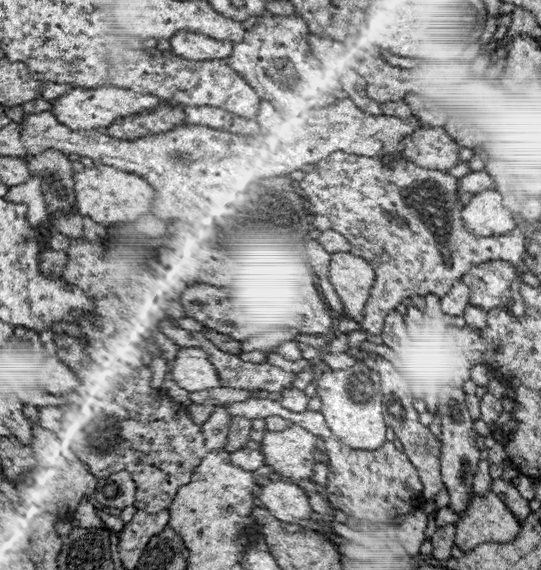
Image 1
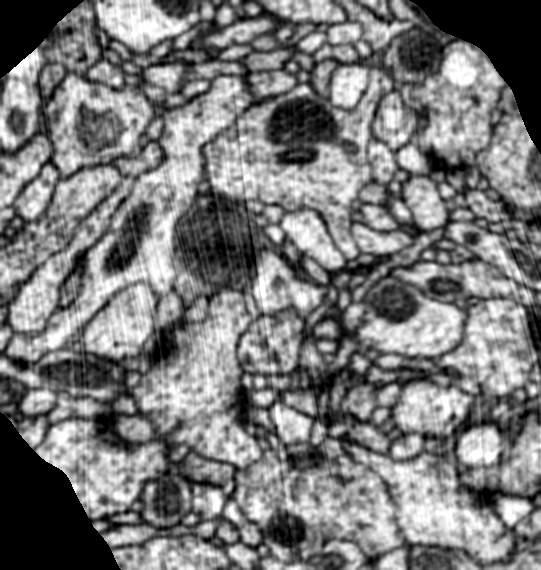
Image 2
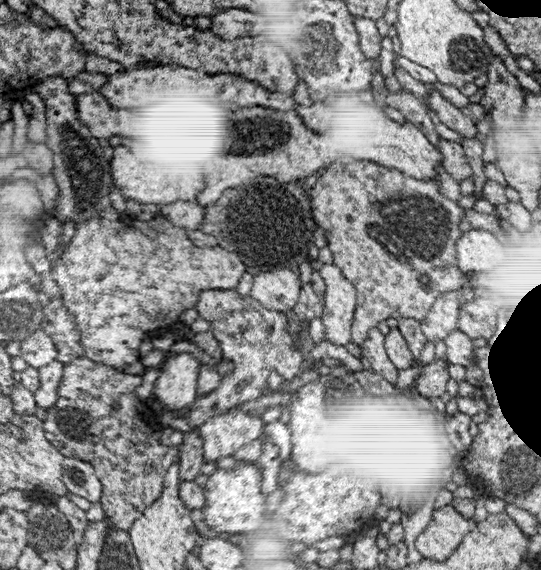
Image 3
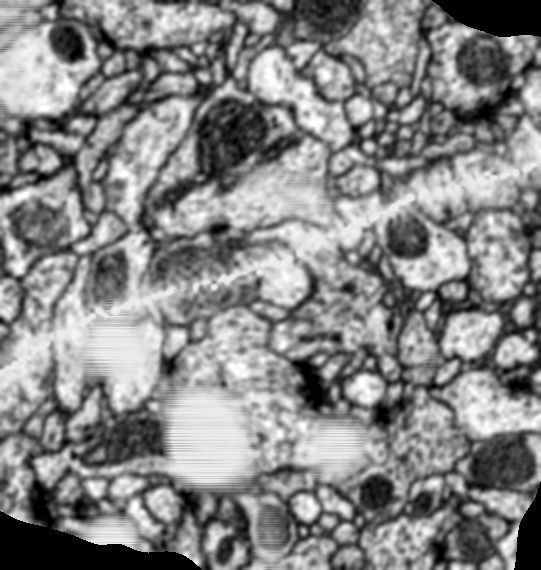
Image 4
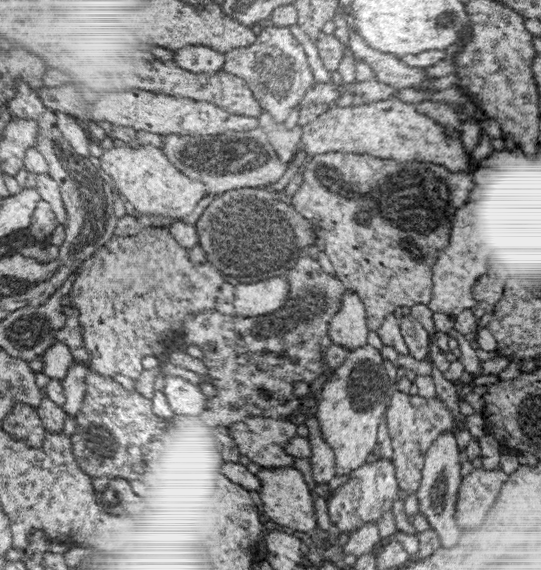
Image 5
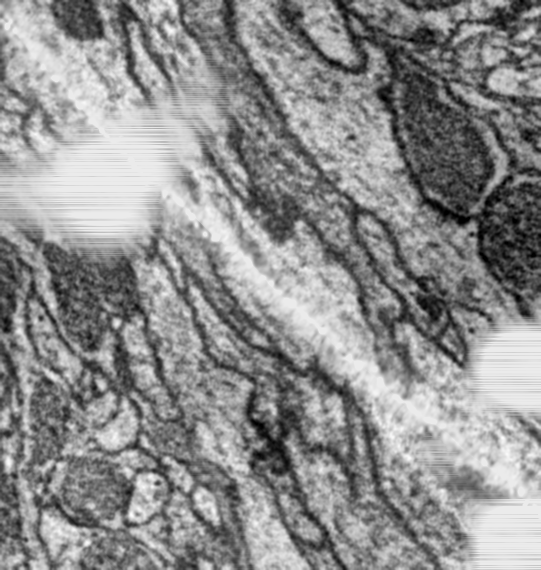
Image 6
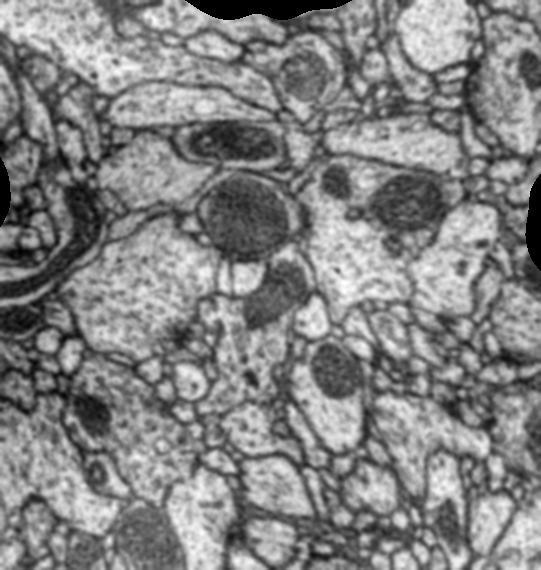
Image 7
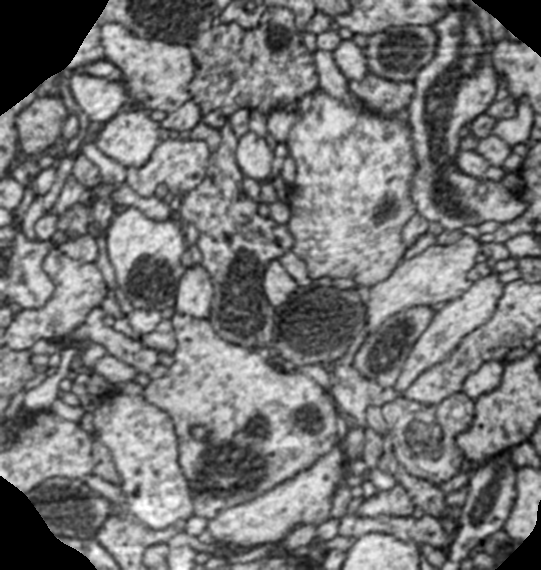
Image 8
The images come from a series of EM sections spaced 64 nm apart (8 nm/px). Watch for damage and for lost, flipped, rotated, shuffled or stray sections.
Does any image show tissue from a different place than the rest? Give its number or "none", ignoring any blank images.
6

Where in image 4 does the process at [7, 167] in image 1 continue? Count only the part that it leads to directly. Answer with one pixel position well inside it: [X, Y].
[123, 486]

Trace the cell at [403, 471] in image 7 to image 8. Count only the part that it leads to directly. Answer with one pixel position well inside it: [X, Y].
[77, 289]

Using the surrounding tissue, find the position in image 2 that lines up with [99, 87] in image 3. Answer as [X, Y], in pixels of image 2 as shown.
[15, 327]

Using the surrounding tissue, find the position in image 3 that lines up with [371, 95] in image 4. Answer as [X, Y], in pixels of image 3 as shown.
[473, 359]

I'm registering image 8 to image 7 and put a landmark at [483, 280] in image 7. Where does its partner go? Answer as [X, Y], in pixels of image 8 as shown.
[110, 457]

